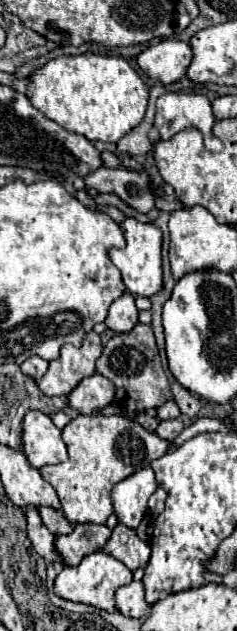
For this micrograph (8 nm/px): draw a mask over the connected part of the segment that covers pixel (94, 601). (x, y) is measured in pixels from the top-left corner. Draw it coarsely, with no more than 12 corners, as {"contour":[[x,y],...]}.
{"contour":[[104,552],[62,568],[54,592],[64,600],[116,610],[116,590],[132,572]]}

